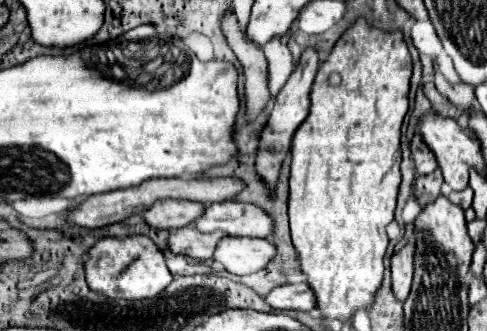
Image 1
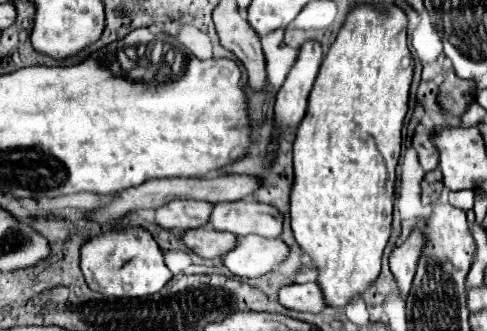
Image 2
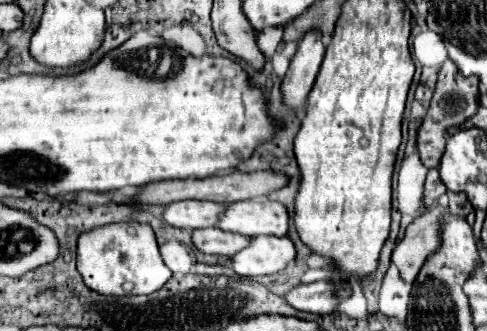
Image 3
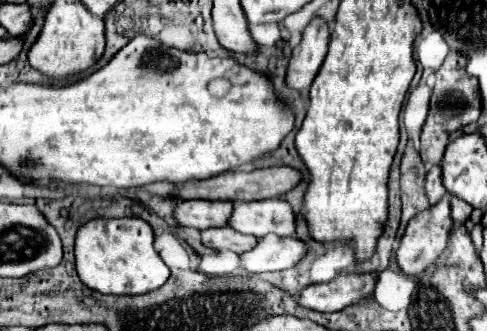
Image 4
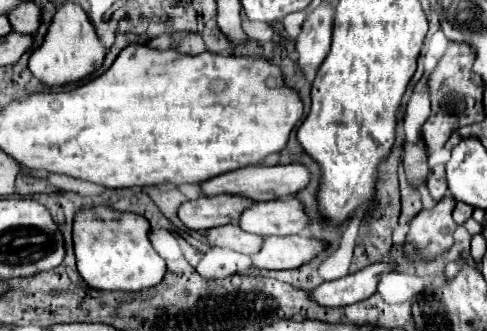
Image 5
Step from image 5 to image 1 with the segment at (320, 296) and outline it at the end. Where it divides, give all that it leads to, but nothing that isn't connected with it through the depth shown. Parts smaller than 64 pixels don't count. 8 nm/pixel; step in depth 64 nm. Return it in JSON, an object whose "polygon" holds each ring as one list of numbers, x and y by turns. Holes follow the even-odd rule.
{"polygon":[[282,284,276,286,268,296,266,302,276,310,302,310,310,312,316,308,314,294,308,284]]}

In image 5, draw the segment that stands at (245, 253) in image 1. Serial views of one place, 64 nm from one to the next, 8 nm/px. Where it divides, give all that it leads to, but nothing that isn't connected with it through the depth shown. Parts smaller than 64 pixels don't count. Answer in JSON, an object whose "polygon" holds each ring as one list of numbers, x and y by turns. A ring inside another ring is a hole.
{"polygon":[[266,236,262,248,250,256,252,268,288,270,312,260,324,248,322,242,306,236]]}

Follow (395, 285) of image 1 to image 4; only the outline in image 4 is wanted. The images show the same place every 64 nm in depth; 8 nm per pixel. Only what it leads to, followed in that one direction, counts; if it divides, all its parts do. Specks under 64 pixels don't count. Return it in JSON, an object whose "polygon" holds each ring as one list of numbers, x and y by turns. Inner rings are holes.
{"polygon":[[446,198,440,200,436,206,430,206,428,210,416,214,408,222,406,232,400,240,400,248,396,252,396,262,400,270,406,276,418,276,422,270,426,270,426,266,432,266,440,258,440,254,446,250,450,230,452,230,452,218,450,218,450,204]]}

